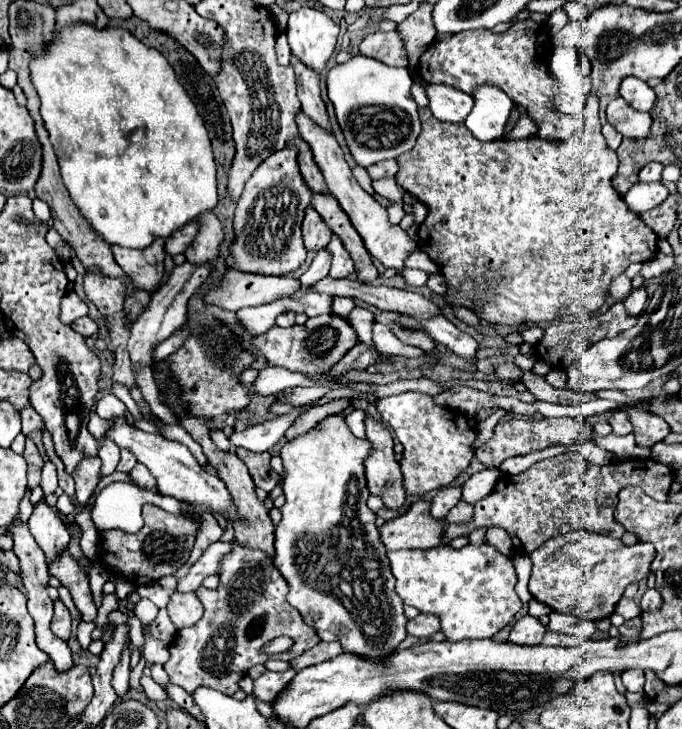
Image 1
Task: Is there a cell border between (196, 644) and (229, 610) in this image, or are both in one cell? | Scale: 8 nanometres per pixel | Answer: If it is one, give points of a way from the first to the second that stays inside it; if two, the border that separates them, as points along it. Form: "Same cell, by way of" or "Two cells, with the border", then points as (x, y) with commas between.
Same cell, by way of (212, 630)

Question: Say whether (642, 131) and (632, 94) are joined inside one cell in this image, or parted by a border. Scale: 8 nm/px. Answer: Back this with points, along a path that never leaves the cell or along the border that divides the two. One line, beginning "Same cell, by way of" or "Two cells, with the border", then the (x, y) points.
Two cells, with the border (618, 95), (621, 95), (623, 97), (623, 100), (625, 100), (627, 104), (630, 104), (635, 110), (638, 110), (639, 112), (649, 113)

